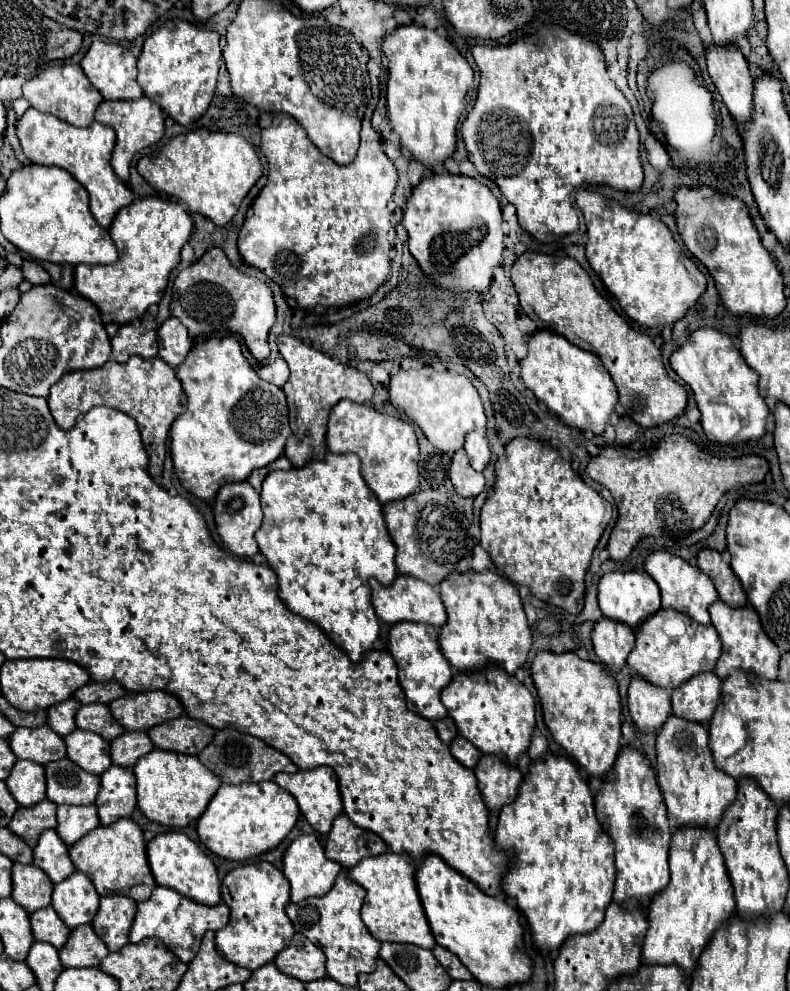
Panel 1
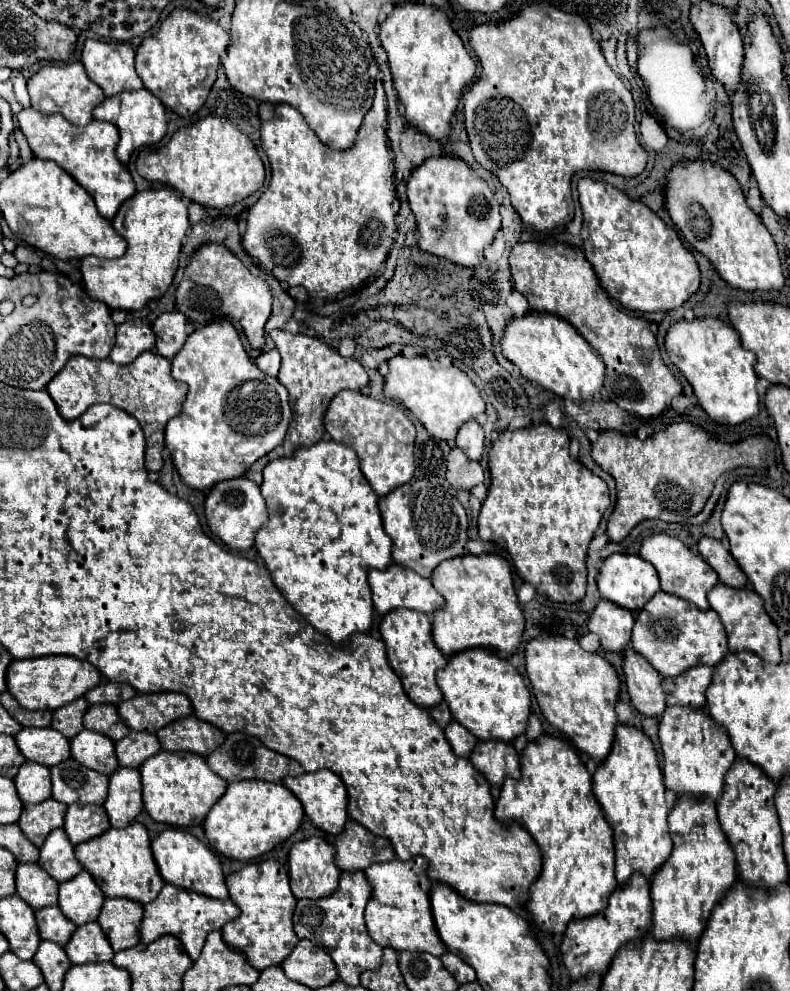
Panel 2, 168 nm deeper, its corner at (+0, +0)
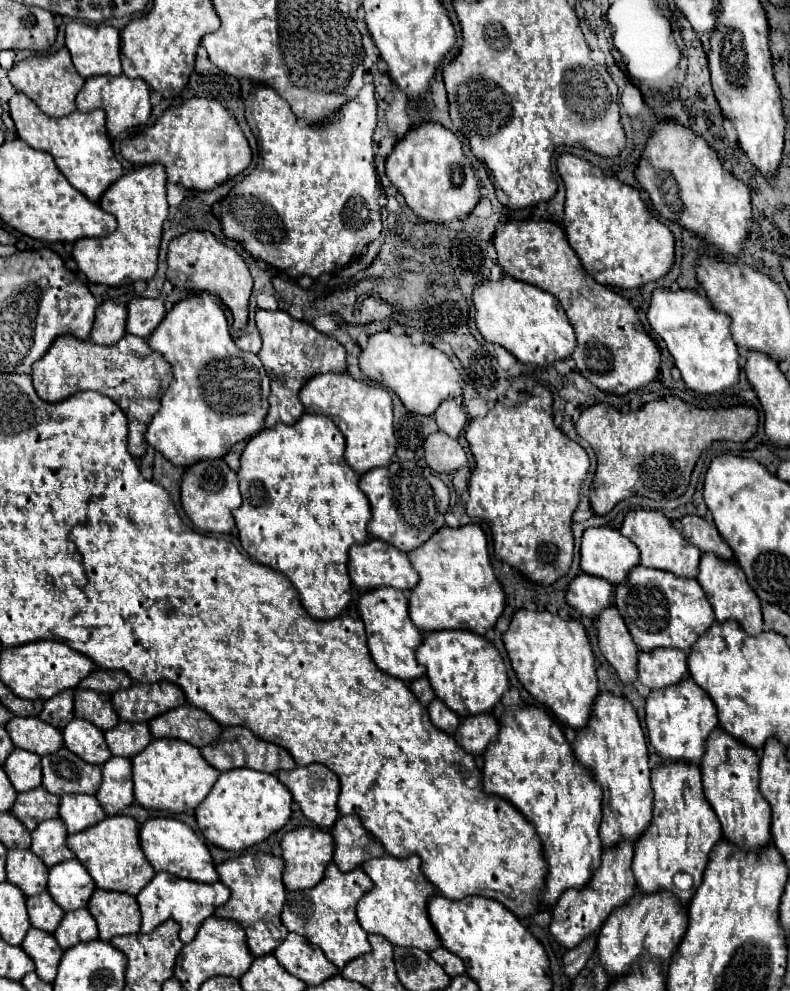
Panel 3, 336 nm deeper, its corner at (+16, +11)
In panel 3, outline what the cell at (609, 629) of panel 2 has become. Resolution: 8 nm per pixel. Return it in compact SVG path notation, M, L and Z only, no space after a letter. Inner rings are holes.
M580 572L568 586L566 602L588 618L598 618L598 614L612 604L612 584L604 584L604 580L596 580L594 576L584 576Z

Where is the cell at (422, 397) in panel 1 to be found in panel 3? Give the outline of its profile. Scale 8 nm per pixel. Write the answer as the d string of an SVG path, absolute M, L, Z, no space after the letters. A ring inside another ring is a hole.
M386 330L370 336L368 348L360 354L360 370L370 380L390 388L414 414L432 416L444 400L462 396L462 380L450 358L434 346L414 346L406 334L394 336Z

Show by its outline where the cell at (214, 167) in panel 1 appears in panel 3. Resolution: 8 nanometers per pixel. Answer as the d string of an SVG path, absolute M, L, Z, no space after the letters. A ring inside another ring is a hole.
M190 98L180 106L168 108L154 126L146 128L142 134L126 138L120 146L120 154L136 166L158 162L166 168L168 182L200 192L218 188L242 174L252 162L252 150L236 118L232 118L216 100L208 98Z

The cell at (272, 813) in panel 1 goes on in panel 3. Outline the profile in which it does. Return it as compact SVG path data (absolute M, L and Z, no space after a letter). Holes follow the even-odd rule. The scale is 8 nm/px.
M234 768L222 772L210 794L196 808L196 824L204 838L226 850L244 850L280 830L292 814L292 796L274 774Z

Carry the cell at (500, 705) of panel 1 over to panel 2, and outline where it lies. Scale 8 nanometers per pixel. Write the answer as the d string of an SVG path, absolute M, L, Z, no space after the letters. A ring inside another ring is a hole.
M464 651L464 655L448 659L448 665L436 673L436 683L450 705L452 717L478 739L502 739L510 743L526 731L530 693L516 667L496 657L494 651Z

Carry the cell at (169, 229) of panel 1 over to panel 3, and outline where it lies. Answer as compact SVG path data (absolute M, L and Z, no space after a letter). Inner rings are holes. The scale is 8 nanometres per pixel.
M150 164L124 174L100 198L100 208L116 216L118 228L106 238L82 238L74 244L72 256L88 282L104 286L124 286L136 280L150 280L156 274L162 224L168 218L166 172L160 164Z

